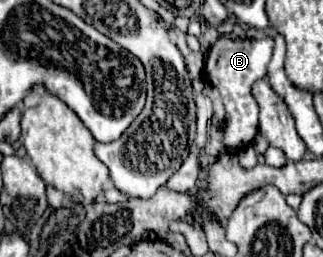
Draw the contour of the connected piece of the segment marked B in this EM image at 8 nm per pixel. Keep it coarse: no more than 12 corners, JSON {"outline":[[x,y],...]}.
{"outline":[[219,37],[205,77],[219,89],[229,153],[247,147],[273,39]]}

